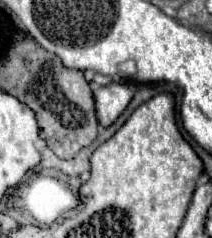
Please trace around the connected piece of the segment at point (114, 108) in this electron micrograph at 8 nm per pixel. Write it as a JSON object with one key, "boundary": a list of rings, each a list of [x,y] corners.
{"boundary":[[[111,82],[95,90],[95,108],[99,122],[103,126],[111,126],[129,106],[131,98],[133,98],[133,88],[125,82]]]}

